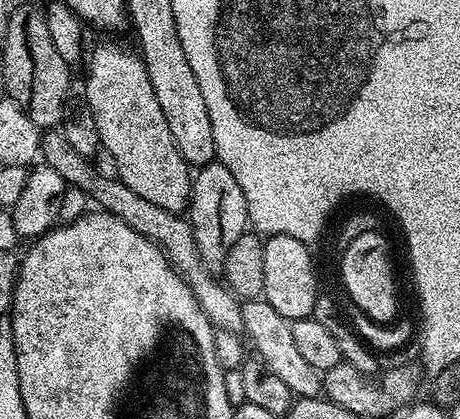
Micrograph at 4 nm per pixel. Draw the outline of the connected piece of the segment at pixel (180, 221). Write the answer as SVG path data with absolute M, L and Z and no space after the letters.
M48 130L43 133L40 141L40 156L43 163L58 170L58 174L62 174L64 181L71 187L73 184L74 187L89 192L100 203L97 205L103 211L117 216L130 225L135 232L146 237L147 240L153 240L164 251L168 261L180 273L181 278L190 286L198 306L202 306L202 310L208 321L211 322L213 329L237 334L243 333L241 301L233 296L217 277L217 281L212 277L215 275L204 265L198 254L198 246L194 242L194 230L183 215L167 212L162 210L162 206L154 206L154 202L146 202L146 198L138 198L138 194L134 194L134 190L121 184L119 179L104 178L102 174L96 172L95 167L89 163L85 156L78 154L74 150L74 146L70 146L70 142L66 142L63 131Z

